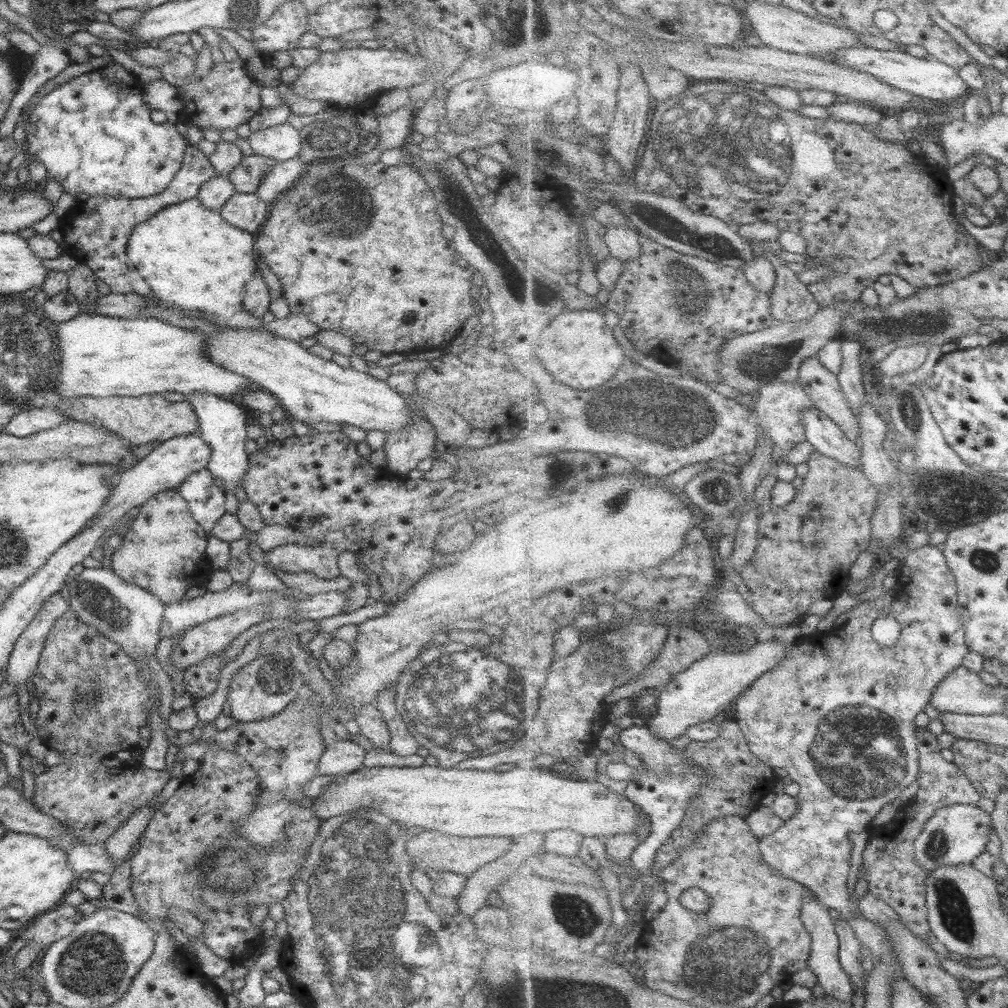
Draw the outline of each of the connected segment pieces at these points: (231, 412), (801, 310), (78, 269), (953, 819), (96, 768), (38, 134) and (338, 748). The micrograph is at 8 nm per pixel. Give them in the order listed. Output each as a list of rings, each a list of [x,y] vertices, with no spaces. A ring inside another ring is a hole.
[[[195,392],[187,399],[197,418],[199,439],[208,444],[210,458],[205,469],[217,481],[223,492],[233,492],[236,485],[240,485],[240,478],[247,474],[249,468],[248,454],[244,442],[247,441],[245,430],[244,409],[232,404],[228,399],[217,398],[213,394]]]
[[[756,251],[763,255],[768,261],[773,263],[776,270],[776,283],[770,294],[772,300],[772,312],[774,317],[780,322],[808,322],[813,314],[820,309],[820,304],[816,301],[814,294],[809,290],[808,284],[799,280],[797,273],[793,272],[791,268],[785,265],[785,260],[781,260],[777,255],[770,251]]]
[[[76,263],[71,269],[66,271],[66,290],[79,302],[79,308],[83,313],[92,313],[94,298],[99,295],[95,288],[94,274],[87,265]]]
[[[952,804],[939,808],[915,841],[917,864],[923,868],[926,877],[931,876],[931,872],[937,868],[973,865],[972,860],[987,850],[991,830],[994,830],[992,816],[976,805]]]
[[[67,609],[47,633],[41,649],[37,670],[31,676],[31,687],[39,699],[35,730],[42,742],[62,756],[59,764],[34,777],[32,804],[39,812],[58,820],[72,834],[78,834],[85,844],[103,844],[115,829],[149,799],[159,795],[170,778],[170,771],[149,770],[142,765],[132,771],[125,767],[117,771],[103,771],[100,760],[111,757],[118,750],[131,751],[137,747],[139,728],[148,721],[150,706],[158,700],[158,690],[139,678],[139,666],[117,644],[81,622]]]
[[[113,63],[112,66],[101,67],[96,70],[92,70],[88,73],[82,73],[78,76],[69,78],[66,82],[63,82],[54,87],[50,92],[47,92],[44,96],[41,96],[32,107],[29,108],[27,114],[27,120],[25,122],[33,124],[35,130],[31,134],[25,135],[28,138],[28,145],[25,147],[30,159],[39,160],[45,167],[46,176],[44,180],[55,180],[61,190],[65,194],[74,195],[80,199],[83,197],[120,197],[120,198],[144,198],[158,194],[165,190],[165,187],[173,180],[175,173],[180,169],[182,165],[182,154],[186,141],[183,137],[177,133],[175,129],[175,123],[153,123],[149,119],[151,114],[151,107],[143,100],[141,92],[141,83],[130,72],[127,72],[119,64]]]
[[[338,740],[325,746],[318,760],[317,772],[323,776],[339,777],[360,770],[366,750],[349,740]]]

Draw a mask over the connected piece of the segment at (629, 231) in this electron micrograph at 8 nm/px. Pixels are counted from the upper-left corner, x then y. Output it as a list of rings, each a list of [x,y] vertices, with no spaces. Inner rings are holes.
[[[628,223],[605,226],[606,246],[610,254],[622,261],[635,260],[642,255],[641,233]]]

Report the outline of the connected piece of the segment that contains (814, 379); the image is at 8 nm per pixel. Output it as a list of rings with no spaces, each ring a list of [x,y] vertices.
[[[818,355],[810,356],[801,365],[799,384],[813,399],[815,407],[835,421],[847,434],[847,438],[861,446],[857,442],[859,441],[859,423],[847,404],[838,375],[831,372],[821,362]]]

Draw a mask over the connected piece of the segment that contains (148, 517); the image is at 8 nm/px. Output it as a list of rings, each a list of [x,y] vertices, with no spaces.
[[[173,489],[164,490],[141,505],[138,514],[121,537],[121,545],[113,548],[110,569],[125,582],[150,592],[161,604],[175,603],[182,600],[188,588],[199,586],[211,572],[204,555],[208,537],[209,535],[193,520],[187,503],[179,492]]]

